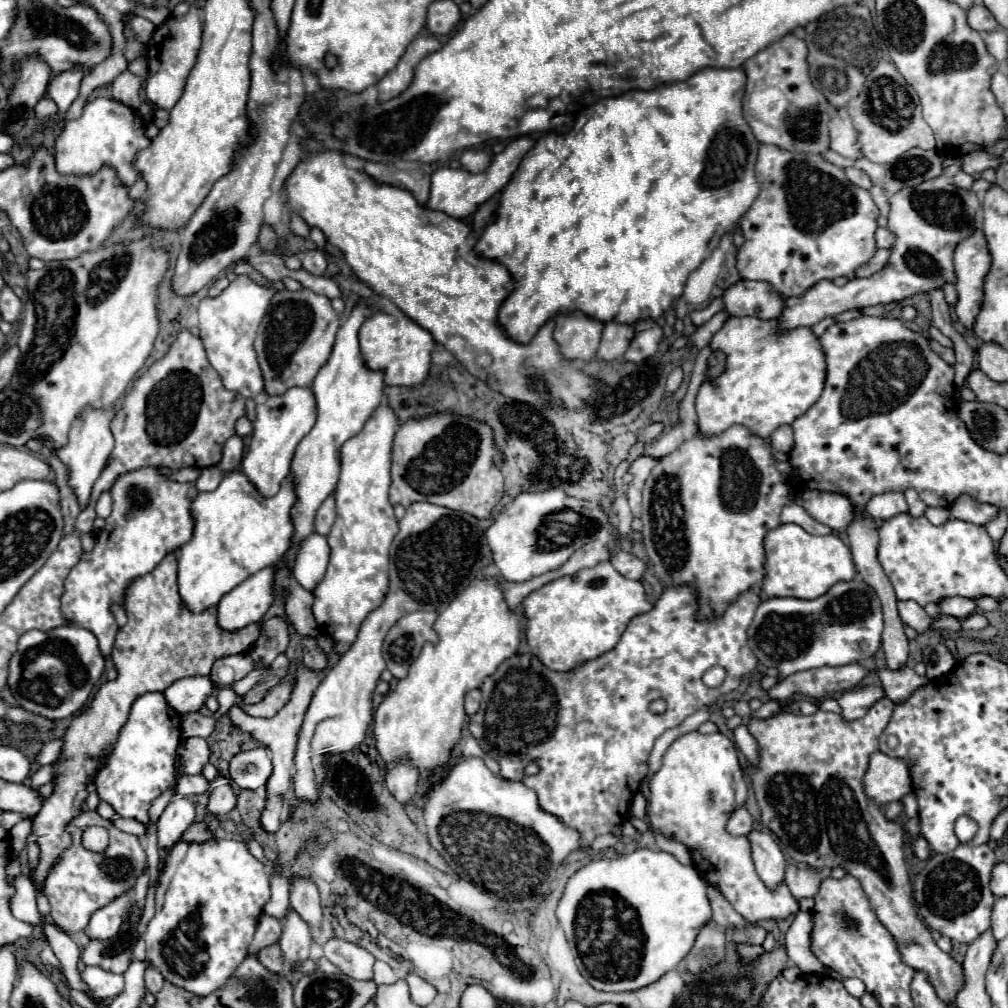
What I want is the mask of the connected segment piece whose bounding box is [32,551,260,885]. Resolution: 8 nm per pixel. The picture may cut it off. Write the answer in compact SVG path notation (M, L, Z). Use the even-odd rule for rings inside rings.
M176 551L168 553L152 573L134 579L124 595L124 609L128 613L128 623L118 629L112 661L118 669L118 679L104 683L90 709L74 717L72 725L64 735L64 749L60 761L56 763L56 787L46 799L42 811L32 821L32 833L38 835L40 863L34 873L36 881L44 885L48 869L58 861L64 849L70 847L70 835L64 827L84 809L88 797L88 777L94 777L100 757L116 741L118 731L124 727L130 705L136 697L148 691L164 691L178 679L184 677L206 677L216 659L236 653L246 653L260 635L260 625L252 623L238 631L226 631L218 625L218 607L204 609L204 613L192 613L184 601L180 601L176 585Z

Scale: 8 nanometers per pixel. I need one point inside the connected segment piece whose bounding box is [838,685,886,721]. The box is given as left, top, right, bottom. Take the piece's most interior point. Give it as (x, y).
(854, 704)

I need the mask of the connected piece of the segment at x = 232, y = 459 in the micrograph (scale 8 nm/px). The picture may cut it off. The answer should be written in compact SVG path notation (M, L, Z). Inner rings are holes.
M238 435L230 437L228 443L224 445L224 451L222 451L222 461L218 463L218 467L222 471L234 471L240 467L240 461L242 461L242 453L244 453L244 443Z

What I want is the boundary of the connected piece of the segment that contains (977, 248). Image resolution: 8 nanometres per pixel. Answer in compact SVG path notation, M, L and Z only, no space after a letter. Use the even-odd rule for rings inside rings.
M974 231L972 237L958 243L954 251L954 267L956 267L956 315L966 329L972 329L974 319L980 313L980 305L984 299L984 277L988 275L992 257L988 253L988 243L982 231Z

